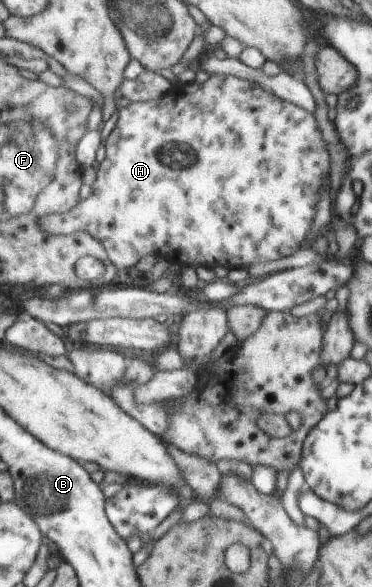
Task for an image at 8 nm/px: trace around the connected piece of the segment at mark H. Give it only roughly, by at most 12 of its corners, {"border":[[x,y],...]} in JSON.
{"border":[[213,74],[128,102],[45,215],[118,270],[292,256],[329,154]]}

